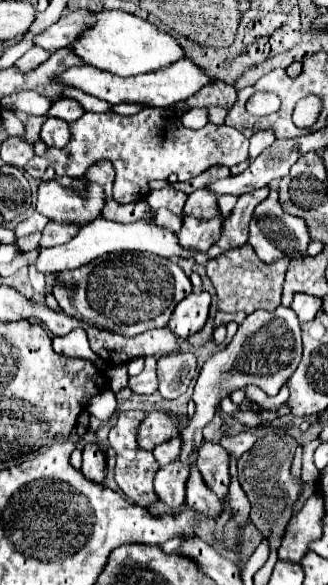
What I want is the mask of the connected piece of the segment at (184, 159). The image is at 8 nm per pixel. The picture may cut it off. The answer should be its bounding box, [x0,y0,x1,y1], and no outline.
[45,105,249,203]

